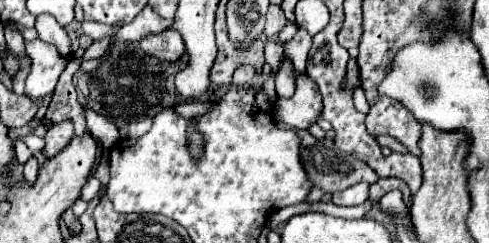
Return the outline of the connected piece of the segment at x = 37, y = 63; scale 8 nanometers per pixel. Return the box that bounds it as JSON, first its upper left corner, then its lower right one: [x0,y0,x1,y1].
[24,37,66,99]

